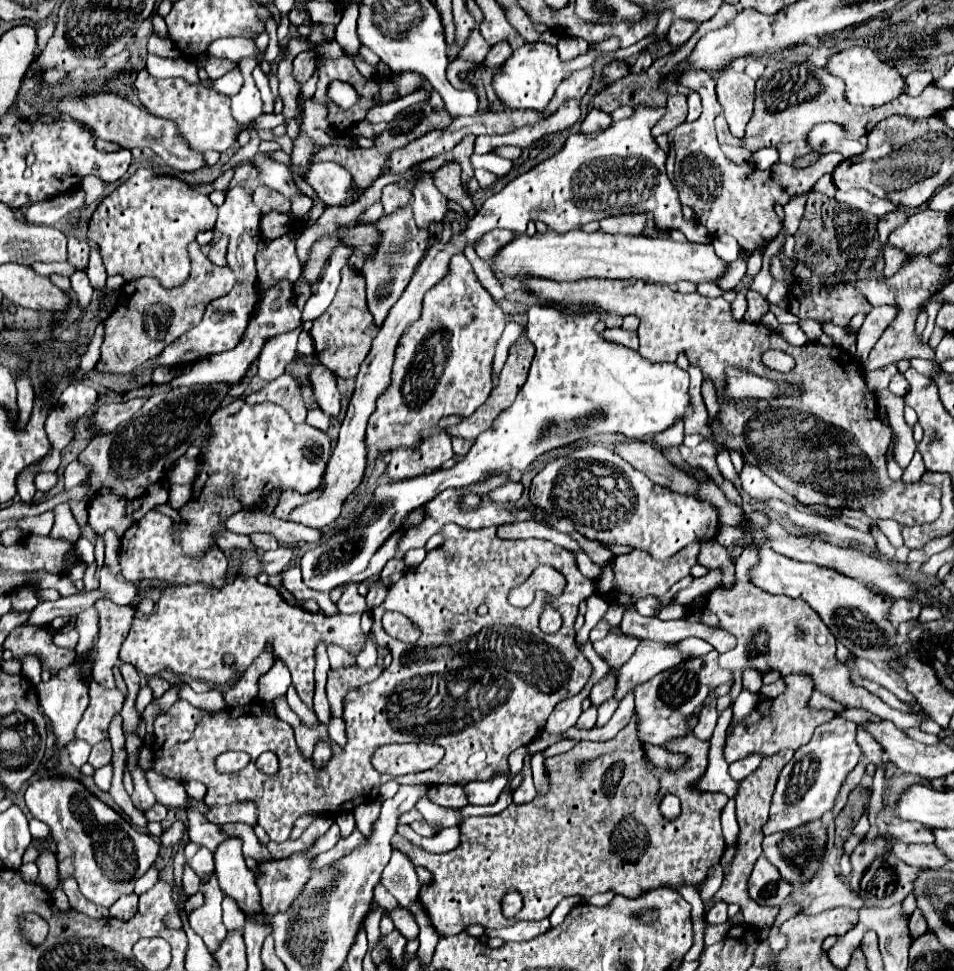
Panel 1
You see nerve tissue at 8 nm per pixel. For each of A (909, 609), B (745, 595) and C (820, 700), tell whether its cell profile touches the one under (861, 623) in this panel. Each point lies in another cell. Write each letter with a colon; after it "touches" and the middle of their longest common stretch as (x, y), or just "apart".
A: touches (886, 615)
B: touches (788, 595)
C: apart

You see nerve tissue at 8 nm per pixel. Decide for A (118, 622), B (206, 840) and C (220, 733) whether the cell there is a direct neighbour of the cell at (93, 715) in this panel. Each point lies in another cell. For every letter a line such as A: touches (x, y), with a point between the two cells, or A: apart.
A: touches (102, 685)
B: apart
C: apart

